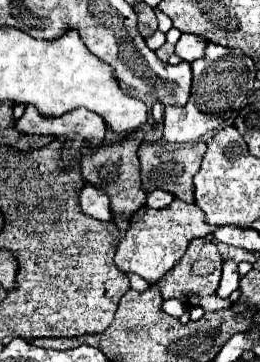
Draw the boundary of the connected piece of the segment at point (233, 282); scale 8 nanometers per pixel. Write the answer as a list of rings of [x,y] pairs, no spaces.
[[[227,259],[223,263],[223,277],[221,277],[221,285],[217,289],[217,297],[227,299],[239,285],[239,273],[237,273],[237,263]]]

